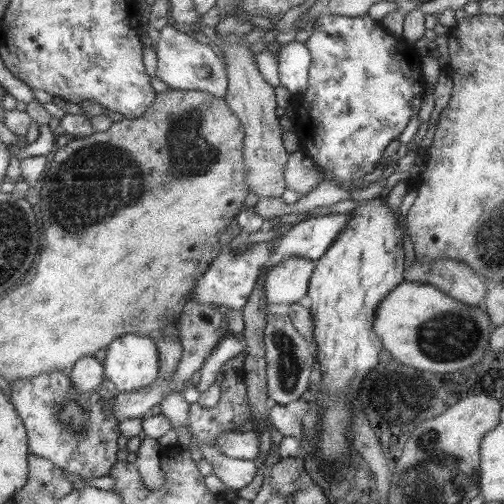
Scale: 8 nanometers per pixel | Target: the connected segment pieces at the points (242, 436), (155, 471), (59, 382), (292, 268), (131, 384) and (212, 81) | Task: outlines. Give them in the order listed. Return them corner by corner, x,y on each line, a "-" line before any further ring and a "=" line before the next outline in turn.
228,431
216,438
216,446
230,458
254,460
260,450
260,440
254,431
=
146,437
141,440
141,447
137,452
135,466
148,490
156,490
166,482
164,471
160,467
161,449
158,439
=
48,372
14,382
12,398
14,406
18,406
18,414
25,419
30,450
36,456
46,458
80,479
105,476
119,460
117,452
121,432
118,426
121,420
104,411
104,399
98,390
80,393
68,374
=
288,257
266,275
267,305
294,305
307,295
316,262
304,257
=
137,334
122,335
115,338
107,348
107,355
103,362
104,375
107,380
116,385
121,392
134,392
138,389
146,389
159,378
160,361
158,358
157,344
151,336
143,337
=
166,25
159,32
157,46
156,76
174,90
206,91
214,97
226,96
228,78
225,64
209,46
197,42
192,36

